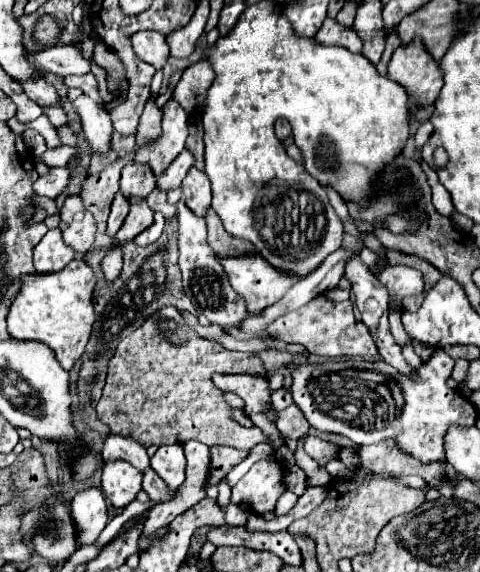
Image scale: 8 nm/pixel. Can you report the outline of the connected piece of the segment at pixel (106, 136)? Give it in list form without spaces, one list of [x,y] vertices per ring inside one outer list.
[[[82,95],[74,101],[74,107],[82,119],[84,137],[90,141],[94,153],[108,153],[110,141],[112,141],[112,121],[104,107],[104,103],[90,99],[88,95]]]

